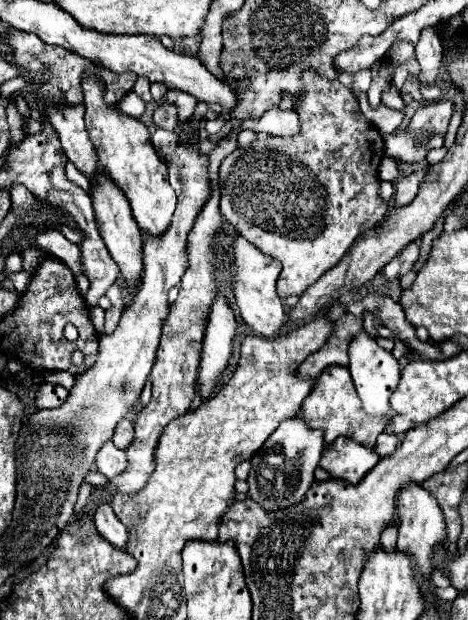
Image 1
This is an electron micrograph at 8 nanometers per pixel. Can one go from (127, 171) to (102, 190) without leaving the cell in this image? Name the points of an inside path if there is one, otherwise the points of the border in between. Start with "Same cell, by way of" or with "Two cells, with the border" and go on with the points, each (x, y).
Two cells, with the border (101, 170), (104, 171), (106, 177), (116, 187), (122, 190), (122, 195), (126, 196), (133, 218), (145, 238)

